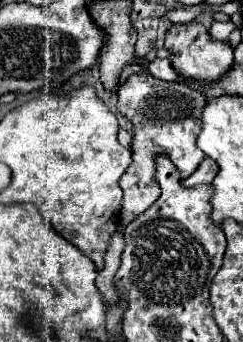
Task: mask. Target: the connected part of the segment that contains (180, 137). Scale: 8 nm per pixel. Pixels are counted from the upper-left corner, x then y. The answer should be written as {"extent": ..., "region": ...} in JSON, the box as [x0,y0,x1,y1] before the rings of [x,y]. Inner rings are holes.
{"extent":[118,73,206,231],"region":[[[148,73],[130,75],[128,81],[118,89],[118,111],[134,125],[132,137],[132,163],[120,177],[120,187],[124,191],[122,205],[120,205],[120,231],[140,213],[144,213],[158,197],[160,187],[156,185],[156,157],[168,155],[180,177],[186,179],[196,171],[204,153],[196,147],[196,137],[202,129],[200,117],[206,105],[206,97],[182,83],[176,81],[160,81]]]}

